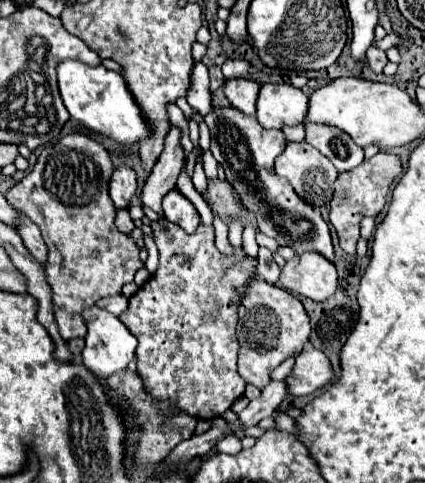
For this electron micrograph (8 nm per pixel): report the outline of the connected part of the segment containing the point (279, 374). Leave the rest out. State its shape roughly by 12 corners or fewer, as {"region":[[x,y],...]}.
{"region":[[296,356],[286,359],[271,372],[272,380],[284,380],[292,371]]}

